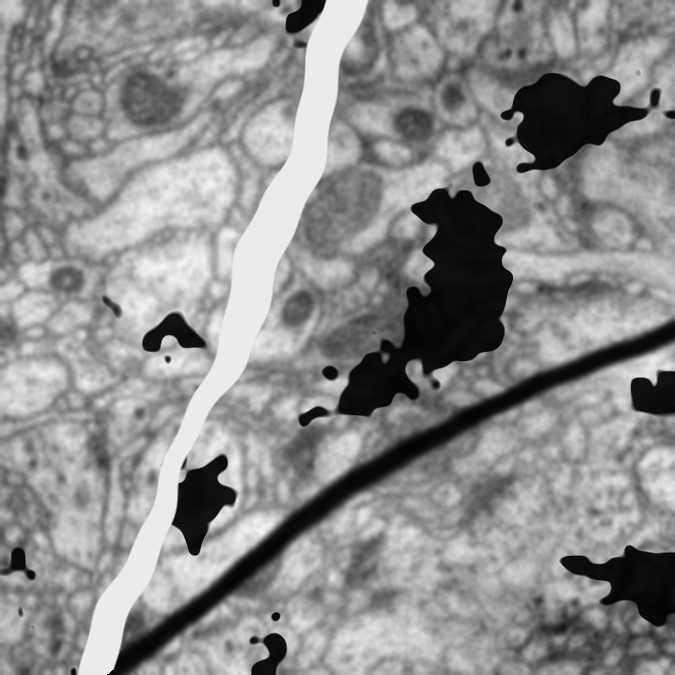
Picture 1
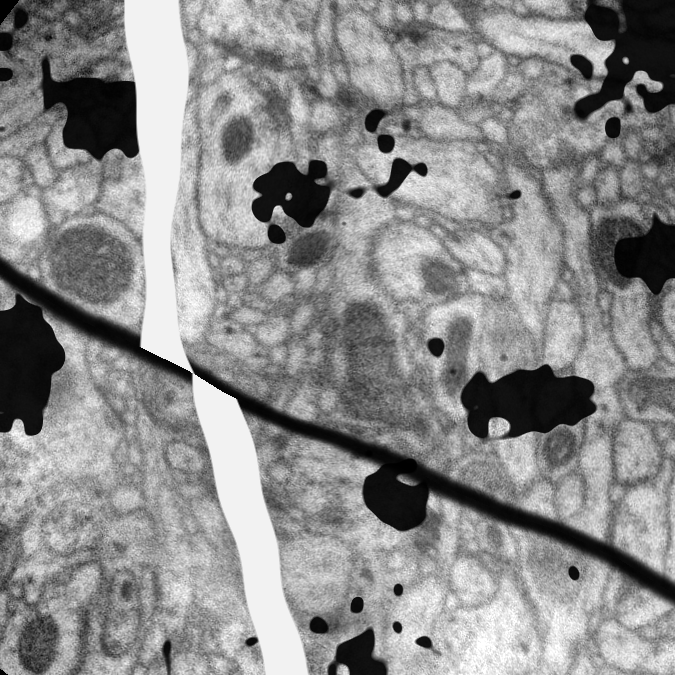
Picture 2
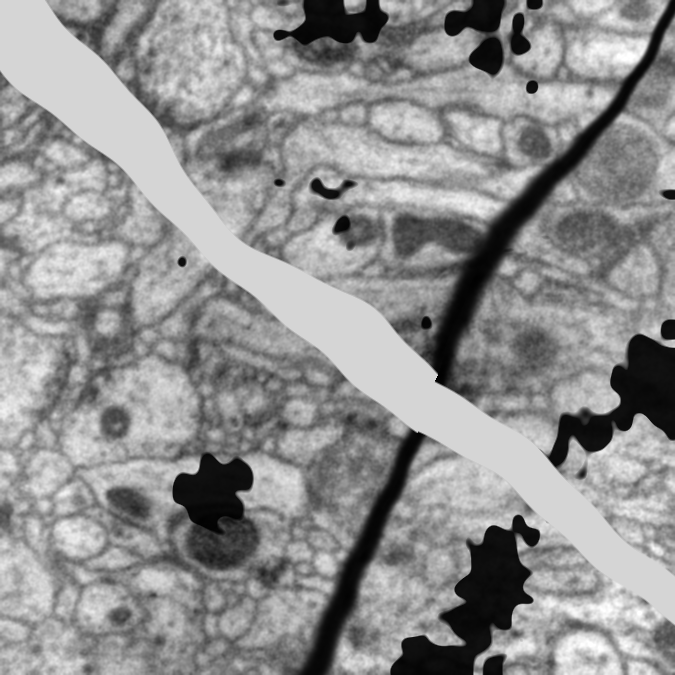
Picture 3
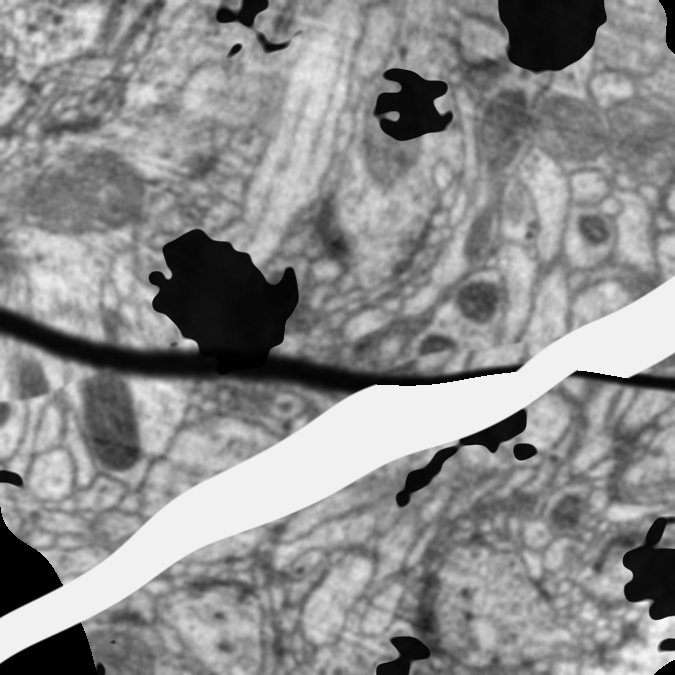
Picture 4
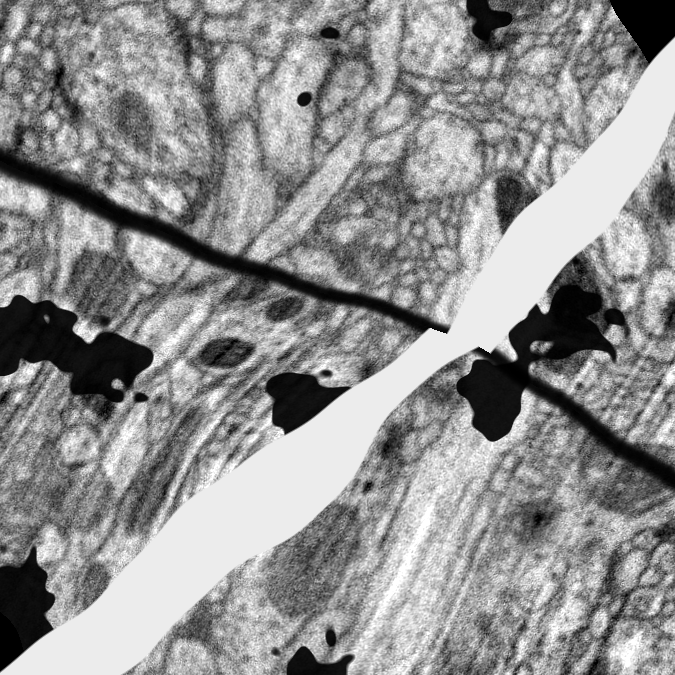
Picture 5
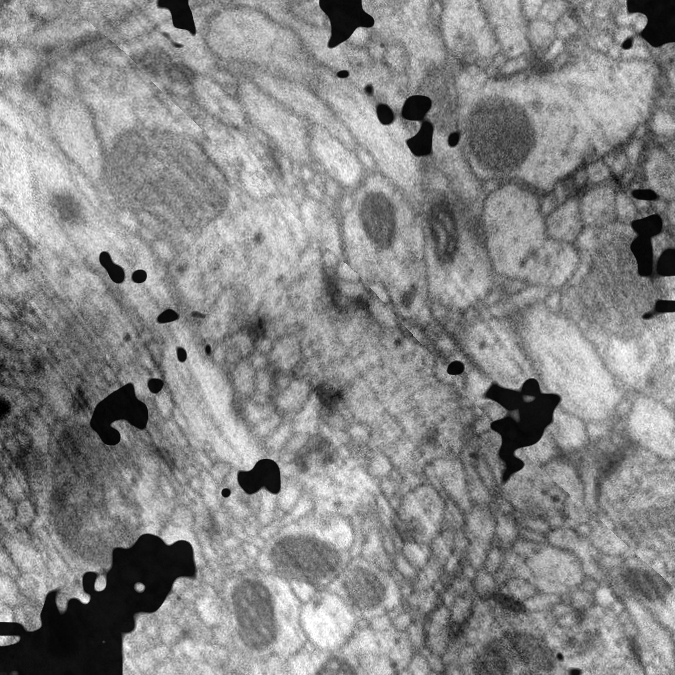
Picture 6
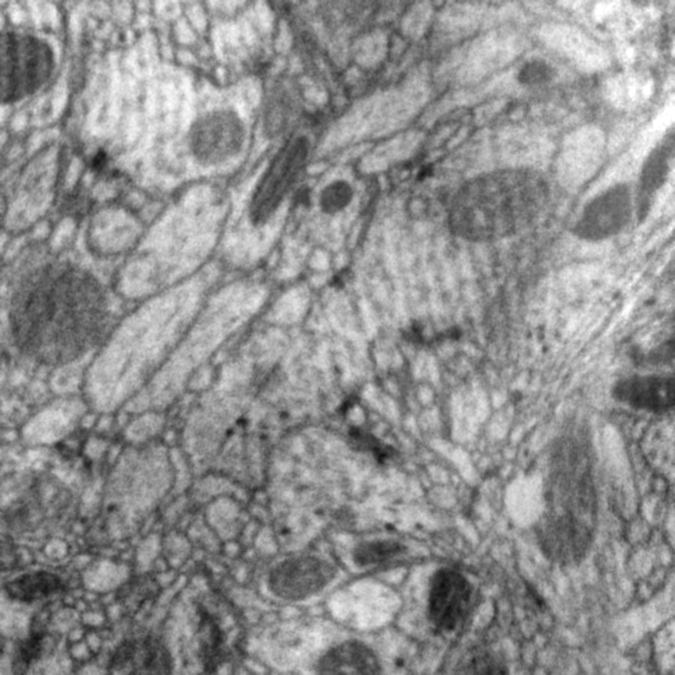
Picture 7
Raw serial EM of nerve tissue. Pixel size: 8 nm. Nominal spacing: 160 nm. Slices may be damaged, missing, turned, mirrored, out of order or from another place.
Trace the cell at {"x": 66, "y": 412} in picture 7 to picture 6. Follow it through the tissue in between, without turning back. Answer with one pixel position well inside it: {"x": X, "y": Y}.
{"x": 654, "y": 425}

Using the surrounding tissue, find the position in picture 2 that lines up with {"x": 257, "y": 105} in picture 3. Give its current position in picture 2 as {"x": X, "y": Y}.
{"x": 546, "y": 197}

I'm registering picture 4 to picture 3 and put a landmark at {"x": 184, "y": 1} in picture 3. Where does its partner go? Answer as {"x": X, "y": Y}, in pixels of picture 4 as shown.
{"x": 524, "y": 637}

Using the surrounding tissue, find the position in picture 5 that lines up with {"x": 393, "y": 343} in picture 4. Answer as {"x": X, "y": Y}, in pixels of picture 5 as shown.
{"x": 324, "y": 311}

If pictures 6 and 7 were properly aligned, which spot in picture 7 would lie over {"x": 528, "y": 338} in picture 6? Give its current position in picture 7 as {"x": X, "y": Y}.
{"x": 159, "y": 338}

